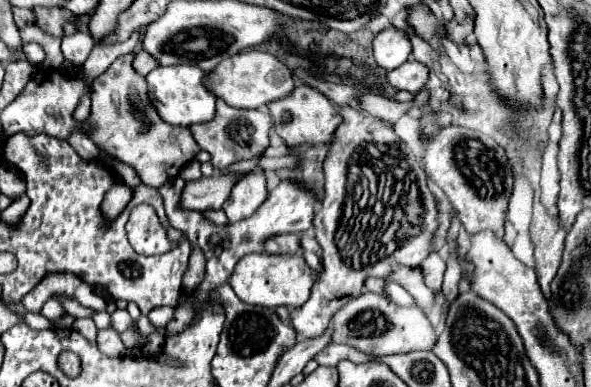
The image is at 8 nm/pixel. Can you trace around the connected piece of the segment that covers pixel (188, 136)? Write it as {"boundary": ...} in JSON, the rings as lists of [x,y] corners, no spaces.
{"boundary":[[[132,53],[122,55],[108,67],[108,71],[92,81],[92,113],[84,121],[84,125],[90,127],[86,135],[100,151],[130,165],[142,185],[158,189],[164,181],[174,177],[174,171],[178,175],[178,169],[192,161],[200,147],[188,127],[172,127],[158,117],[156,107],[148,97],[146,77],[134,71],[132,61]]]}

